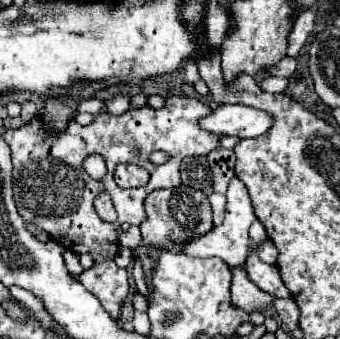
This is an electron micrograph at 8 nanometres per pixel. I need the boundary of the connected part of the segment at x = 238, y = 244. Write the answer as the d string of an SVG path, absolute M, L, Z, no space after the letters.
M233 178L229 182L229 188L227 188L227 212L225 212L223 224L215 226L209 234L205 234L201 238L195 238L187 244L181 244L179 248L187 256L197 256L197 258L217 256L229 266L241 266L241 264L245 264L245 258L249 256L249 228L255 220L257 218L255 218L255 212L253 212L253 206L251 206L251 198L245 190L245 184L241 184L239 178Z

